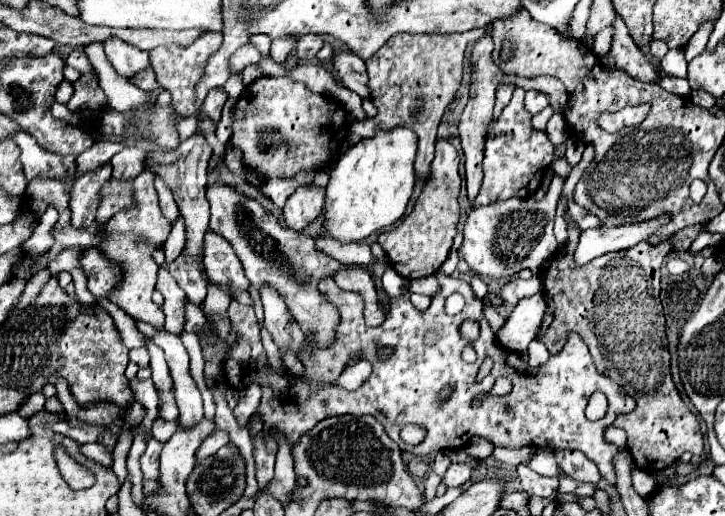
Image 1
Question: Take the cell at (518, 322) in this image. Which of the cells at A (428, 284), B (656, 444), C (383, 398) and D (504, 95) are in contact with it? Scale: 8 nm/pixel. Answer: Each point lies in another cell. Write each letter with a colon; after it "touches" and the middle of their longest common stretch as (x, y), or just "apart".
A: apart
B: touches (542, 315)
C: touches (505, 347)
D: apart

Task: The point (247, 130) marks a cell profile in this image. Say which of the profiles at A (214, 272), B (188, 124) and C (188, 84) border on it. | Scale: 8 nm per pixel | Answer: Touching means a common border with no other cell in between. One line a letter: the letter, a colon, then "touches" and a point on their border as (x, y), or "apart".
A: apart
B: apart
C: apart

